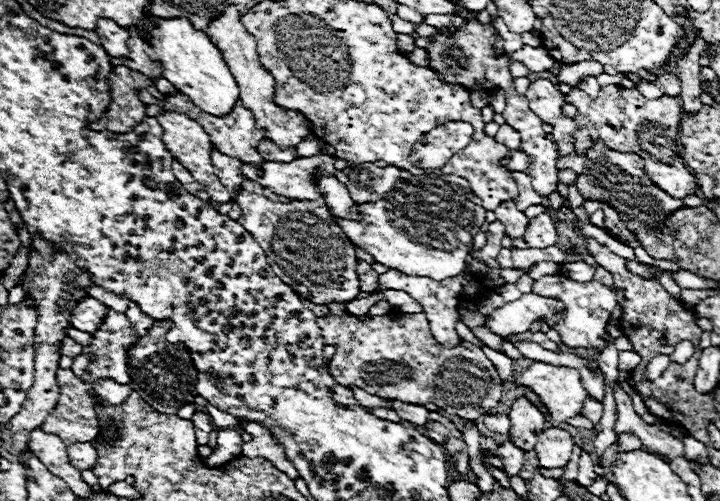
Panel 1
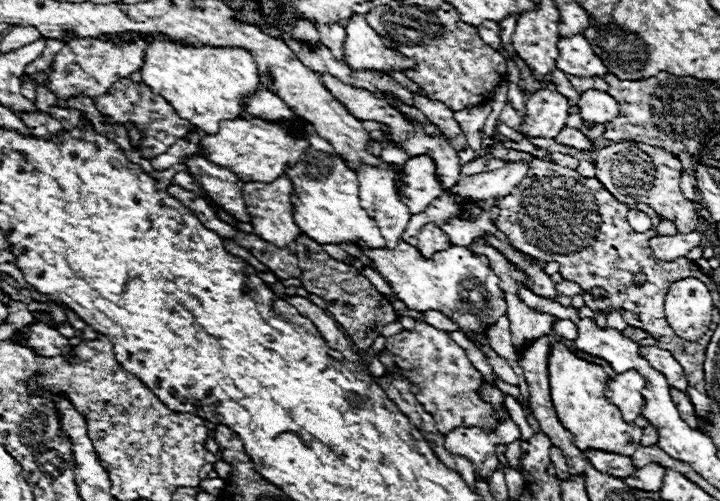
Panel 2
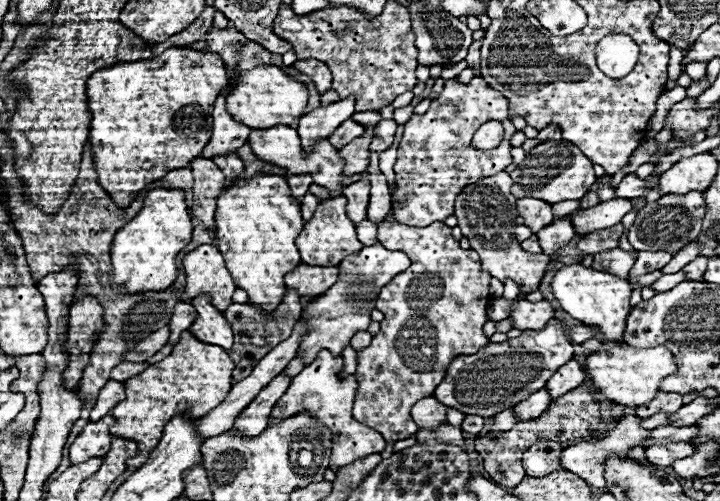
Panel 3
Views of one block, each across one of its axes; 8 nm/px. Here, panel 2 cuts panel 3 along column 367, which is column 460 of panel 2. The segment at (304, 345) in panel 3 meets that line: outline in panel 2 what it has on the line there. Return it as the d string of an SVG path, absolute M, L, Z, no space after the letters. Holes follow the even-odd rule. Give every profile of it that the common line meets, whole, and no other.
M404 240L398 242L396 250L368 250L360 242L360 250L374 260L374 268L390 282L396 296L416 312L436 310L448 320L456 322L464 334L478 332L486 336L486 328L492 326L500 316L506 314L506 300L498 288L498 276L488 268L488 260L474 256L464 246L450 246L440 254L434 254L432 260L422 258L422 254L406 246ZM462 284L462 286L460 286ZM462 288L462 294L460 294Z

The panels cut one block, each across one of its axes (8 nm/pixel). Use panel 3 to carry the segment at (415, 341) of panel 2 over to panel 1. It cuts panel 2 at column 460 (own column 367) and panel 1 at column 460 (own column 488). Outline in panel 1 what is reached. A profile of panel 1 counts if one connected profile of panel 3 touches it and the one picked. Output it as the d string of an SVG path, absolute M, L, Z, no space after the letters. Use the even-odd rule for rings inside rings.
M388 270L386 274L380 276L378 280L378 288L380 290L402 290L406 294L410 294L420 306L424 306L426 310L426 316L428 316L428 322L430 322L430 332L432 336L442 344L442 346L458 346L462 340L460 336L456 334L454 330L454 324L460 320L458 316L458 304L464 300L462 296L462 278L470 274L468 270L456 278L448 278L448 280L432 280L432 278L426 278L426 276L408 276L404 272L398 272L398 270Z

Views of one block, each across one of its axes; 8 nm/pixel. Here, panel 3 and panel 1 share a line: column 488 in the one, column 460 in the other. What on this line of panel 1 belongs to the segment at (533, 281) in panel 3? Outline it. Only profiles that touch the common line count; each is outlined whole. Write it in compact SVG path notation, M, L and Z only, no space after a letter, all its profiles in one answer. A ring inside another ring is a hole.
M378 200L378 202L368 202L362 204L360 210L364 210L364 222L352 222L352 220L340 220L336 218L338 226L344 230L344 234L348 234L348 238L352 238L352 242L358 248L364 248L366 252L370 252L374 256L376 262L400 270L404 274L420 274L420 276L428 276L428 278L436 278L436 280L446 280L446 278L454 278L458 274L462 274L466 270L466 250L458 248L452 252L440 250L440 248L432 248L426 244L418 244L412 242L408 232L398 228L390 218L388 218L388 202Z

